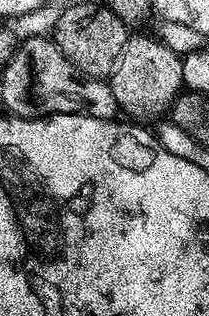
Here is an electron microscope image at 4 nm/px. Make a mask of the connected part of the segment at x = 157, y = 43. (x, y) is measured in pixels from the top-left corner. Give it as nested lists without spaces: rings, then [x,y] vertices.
[[[134,33],[123,44],[123,52],[107,81],[118,107],[137,118],[157,120],[173,105],[183,90],[182,55],[171,51],[160,39],[149,34]]]

